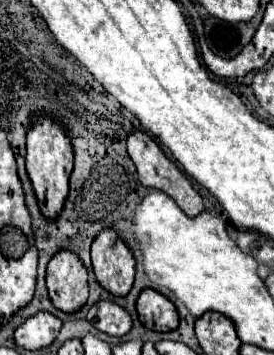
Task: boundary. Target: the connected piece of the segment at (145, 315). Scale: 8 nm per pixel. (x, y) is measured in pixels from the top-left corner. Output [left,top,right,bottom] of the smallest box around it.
[136,289,178,331]

